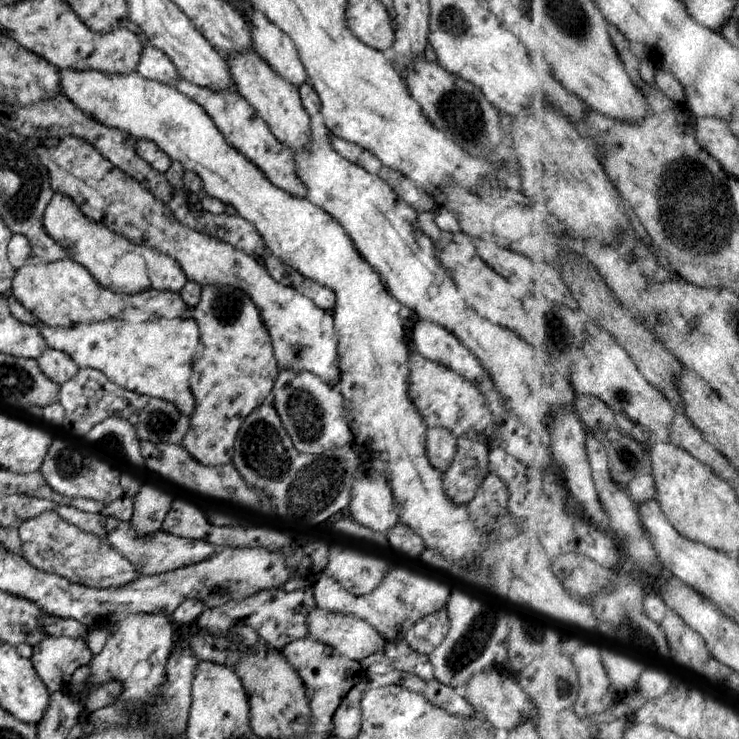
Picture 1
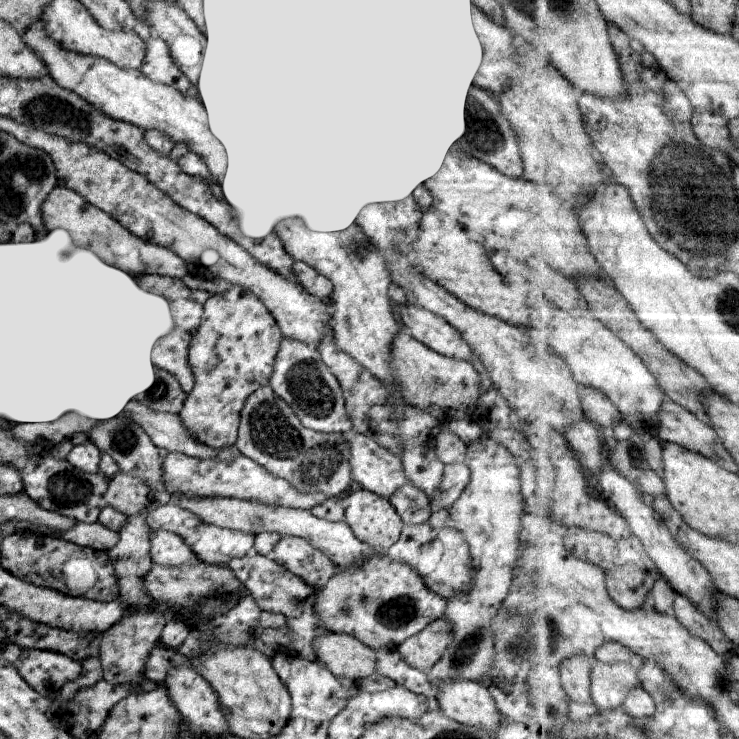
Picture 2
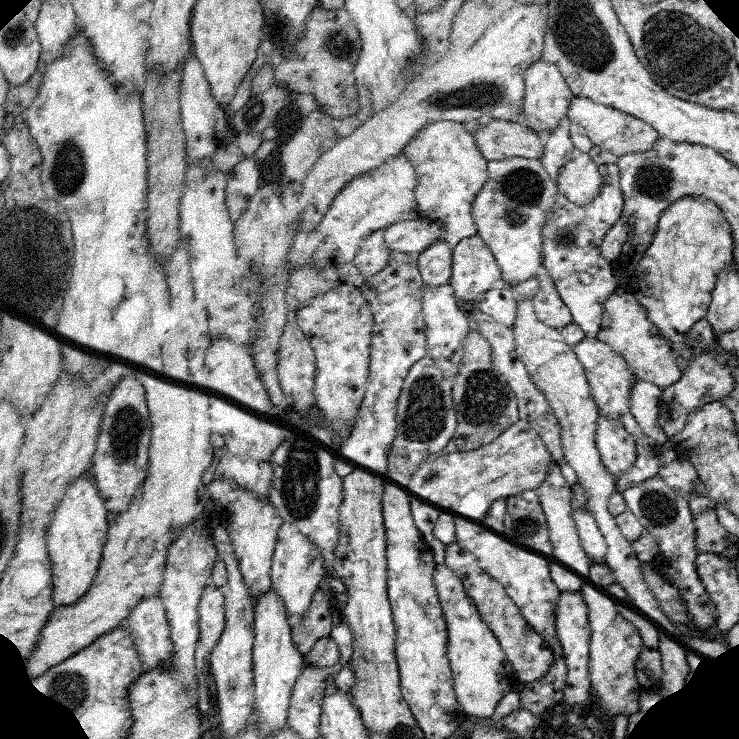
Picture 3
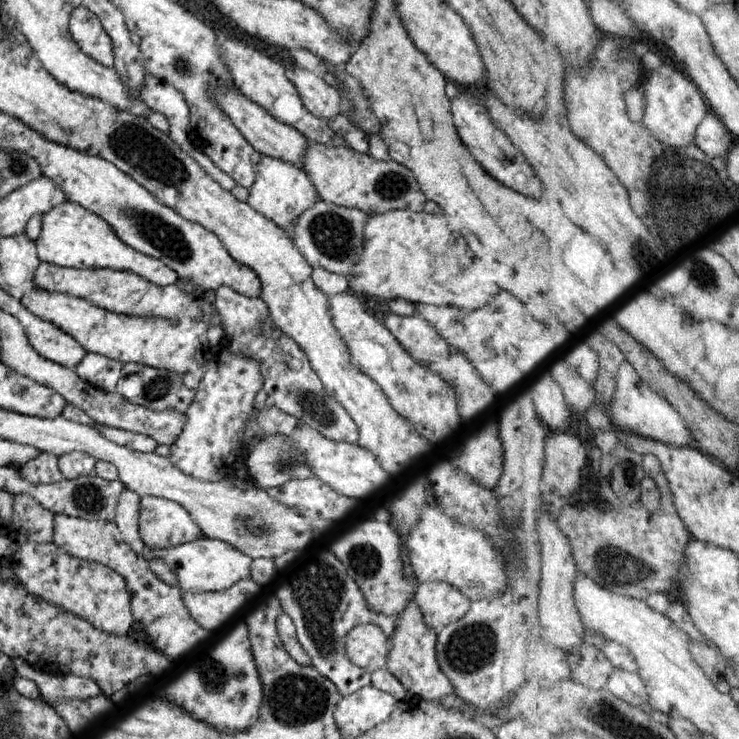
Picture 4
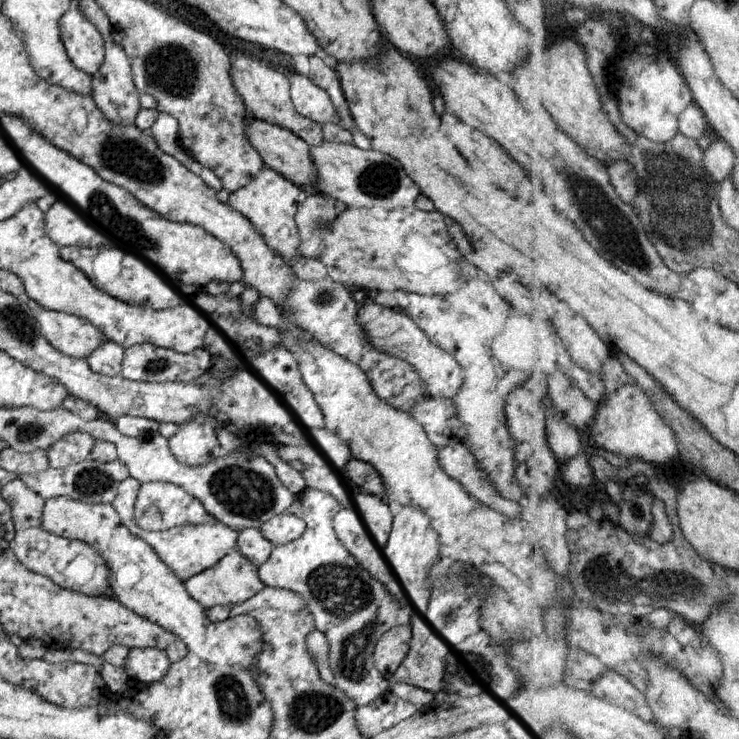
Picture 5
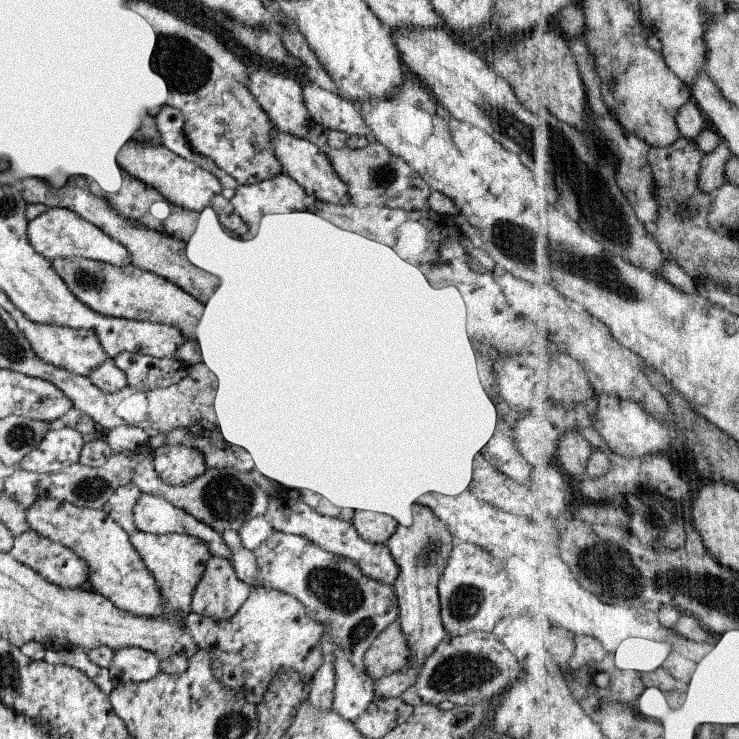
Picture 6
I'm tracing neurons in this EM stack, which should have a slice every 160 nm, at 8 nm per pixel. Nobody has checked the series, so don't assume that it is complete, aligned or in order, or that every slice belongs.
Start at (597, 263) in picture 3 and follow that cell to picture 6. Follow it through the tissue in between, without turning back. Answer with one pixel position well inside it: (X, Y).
(355, 611)

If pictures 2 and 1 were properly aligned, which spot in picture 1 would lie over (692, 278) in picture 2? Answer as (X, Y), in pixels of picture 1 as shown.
(689, 285)

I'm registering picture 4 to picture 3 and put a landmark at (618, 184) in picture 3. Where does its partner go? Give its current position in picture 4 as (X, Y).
(322, 668)

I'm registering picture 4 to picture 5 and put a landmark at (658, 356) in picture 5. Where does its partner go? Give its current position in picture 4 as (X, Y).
(649, 333)

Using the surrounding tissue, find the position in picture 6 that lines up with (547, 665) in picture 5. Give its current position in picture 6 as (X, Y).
(556, 658)

